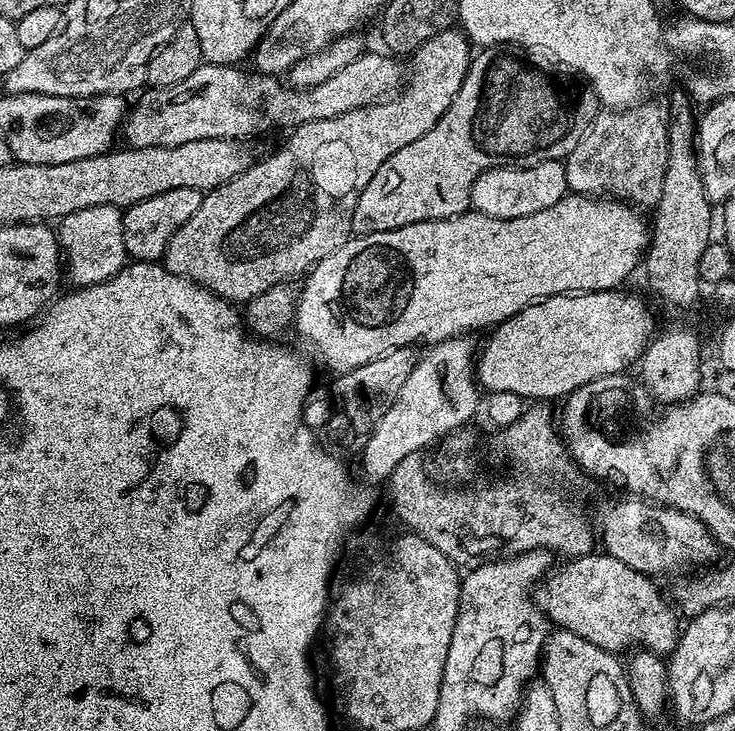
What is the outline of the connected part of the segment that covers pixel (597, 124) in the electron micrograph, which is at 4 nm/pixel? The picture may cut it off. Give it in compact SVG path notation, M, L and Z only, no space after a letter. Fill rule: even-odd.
M637 102L630 108L597 111L594 122L588 127L587 136L581 138L578 146L574 146L574 150L570 150L570 154L563 161L569 193L593 198L611 198L639 206L641 209L655 209L656 203L662 198L662 184L666 178L668 116L665 109L663 112L658 105L648 103Z

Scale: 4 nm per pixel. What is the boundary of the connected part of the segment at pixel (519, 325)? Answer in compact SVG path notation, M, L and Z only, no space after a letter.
M624 290L545 296L527 304L517 316L503 320L487 333L488 341L479 349L474 371L485 393L508 392L509 397L521 396L528 402L559 401L598 378L627 373L627 368L639 361L657 328L651 310L638 297L627 296Z

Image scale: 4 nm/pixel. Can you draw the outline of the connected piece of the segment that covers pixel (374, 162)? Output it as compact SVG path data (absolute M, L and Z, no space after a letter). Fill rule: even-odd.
M463 31L434 34L430 42L422 42L422 46L411 53L412 72L410 68L406 83L395 94L378 104L338 114L338 118L322 118L296 125L287 133L288 141L277 152L270 153L265 160L257 159L242 174L203 193L198 210L169 238L162 257L164 267L201 284L215 296L221 296L236 306L247 304L274 286L303 277L315 264L322 262L326 254L334 254L334 250L350 239L353 235L352 211L370 178L378 174L378 166L402 150L402 146L410 146L410 142L422 138L422 134L446 114L473 59L473 45ZM312 184L320 192L312 192Z

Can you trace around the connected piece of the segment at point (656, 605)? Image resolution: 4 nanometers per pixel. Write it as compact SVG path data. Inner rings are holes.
M596 555L577 556L564 562L561 568L556 566L549 571L546 579L534 592L534 599L545 616L553 625L586 638L586 642L594 642L594 646L607 652L620 654L623 648L631 649L633 646L641 646L649 652L656 653L657 656L667 657L678 643L677 613L674 611L673 605L669 603L666 596L666 601L664 601L663 594L652 585L653 577L651 575L634 570L630 566L626 566L626 562L613 556Z

